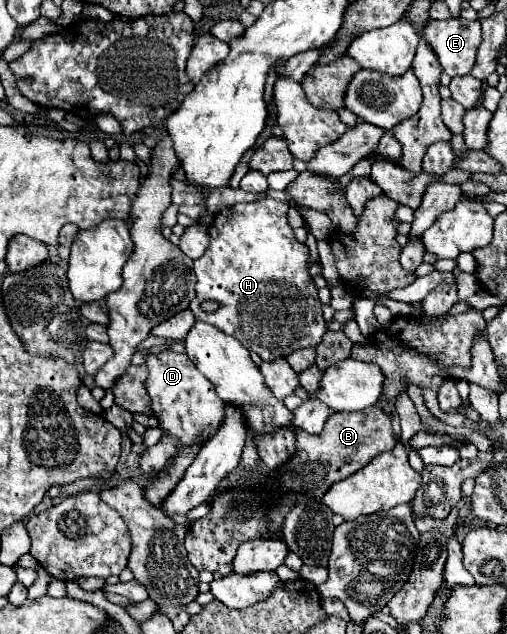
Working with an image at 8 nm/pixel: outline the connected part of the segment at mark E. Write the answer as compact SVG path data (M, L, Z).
M430 20L420 36L428 42L448 76L464 76L476 62L482 30L478 20Z

